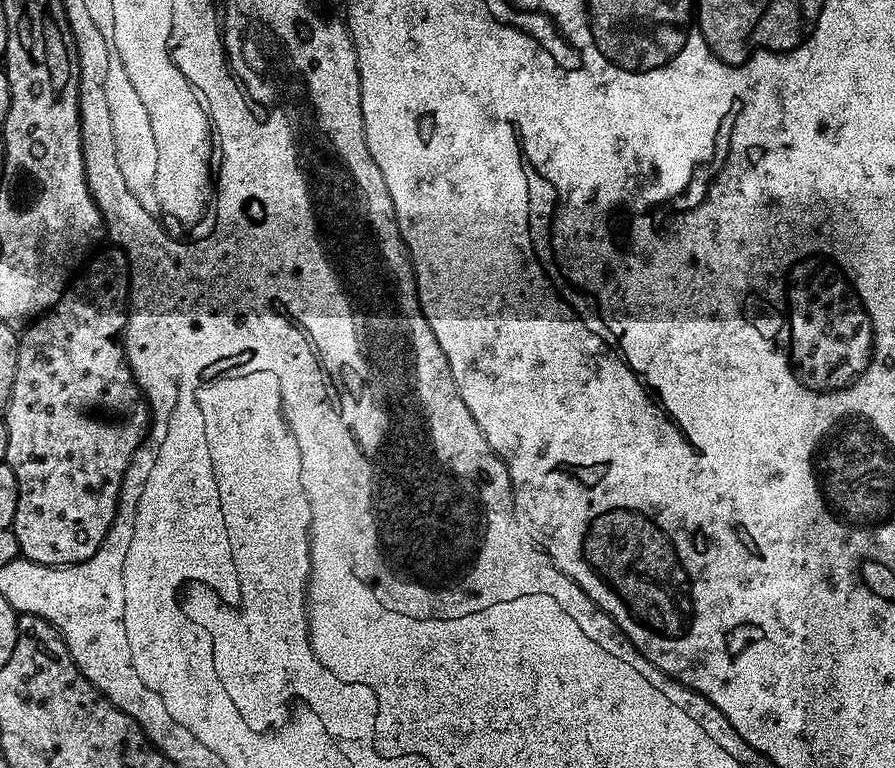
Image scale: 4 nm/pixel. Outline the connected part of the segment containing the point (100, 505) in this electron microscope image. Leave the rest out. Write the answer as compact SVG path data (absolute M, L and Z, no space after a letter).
M101 247L79 269L78 275L64 289L57 304L49 308L47 312L35 317L25 327L29 328L25 332L19 333L18 370L14 374L14 390L10 390L10 398L6 405L8 413L2 416L2 423L8 428L8 445L3 459L13 468L18 486L17 512L14 514L11 524L12 533L18 538L20 556L23 559L32 560L36 564L55 564L57 566L81 564L99 550L116 517L124 471L128 469L128 463L132 461L132 457L135 456L137 448L140 447L150 427L148 401L145 400L143 392L132 377L132 371L124 353L123 335L128 321L128 293L130 291L128 256L120 248L107 247L104 249Z

